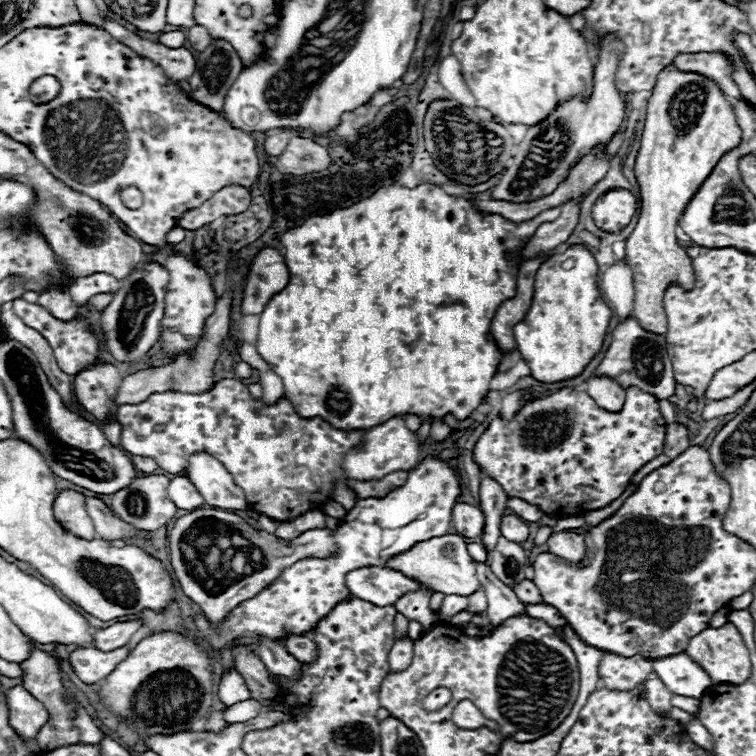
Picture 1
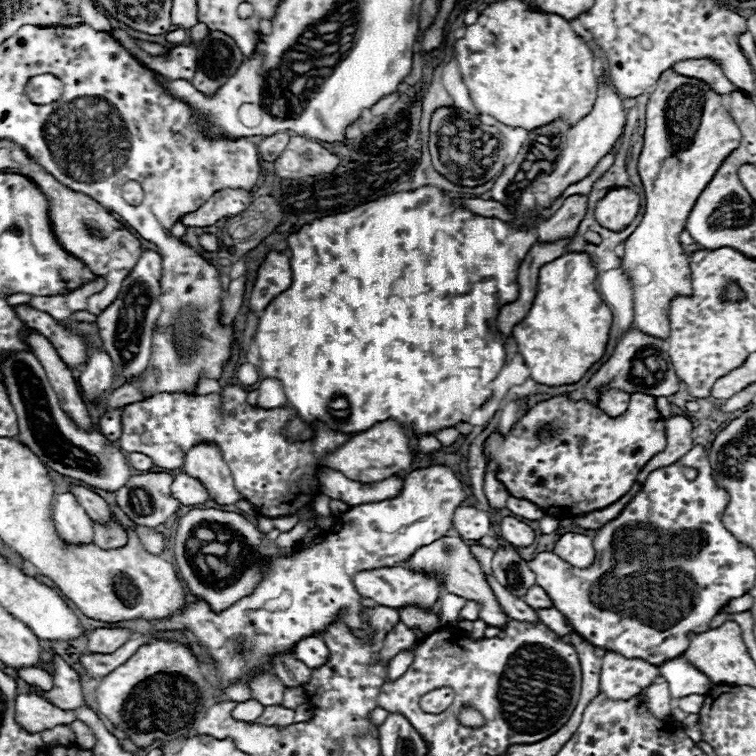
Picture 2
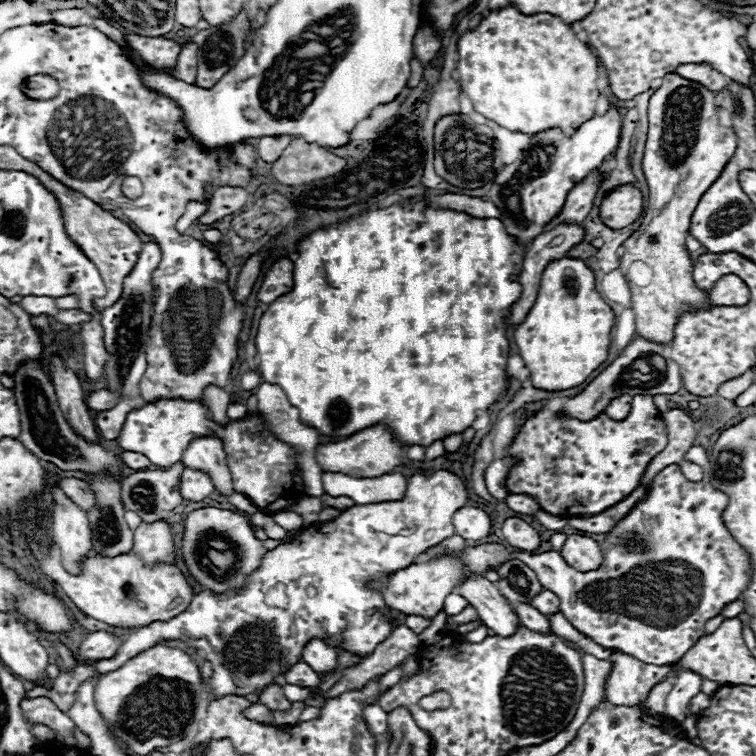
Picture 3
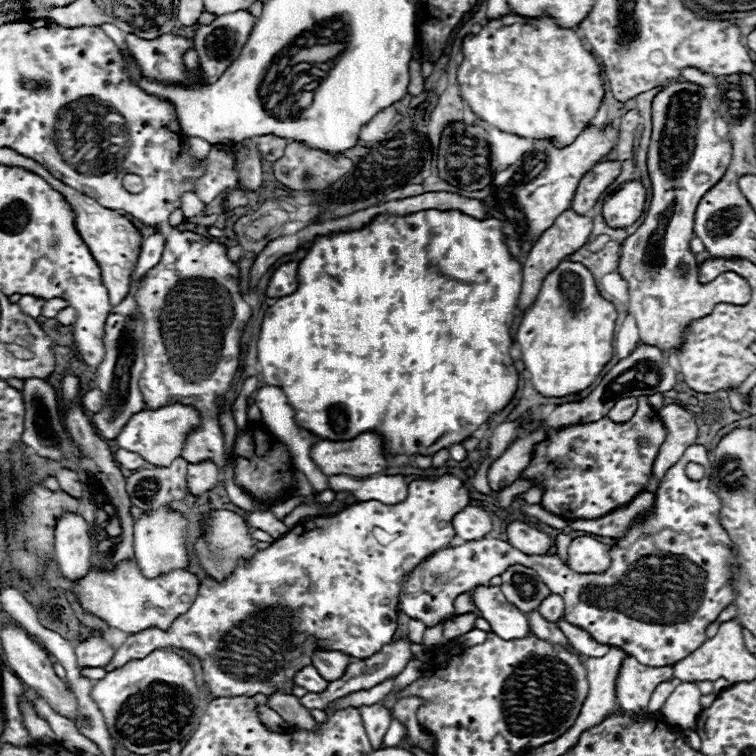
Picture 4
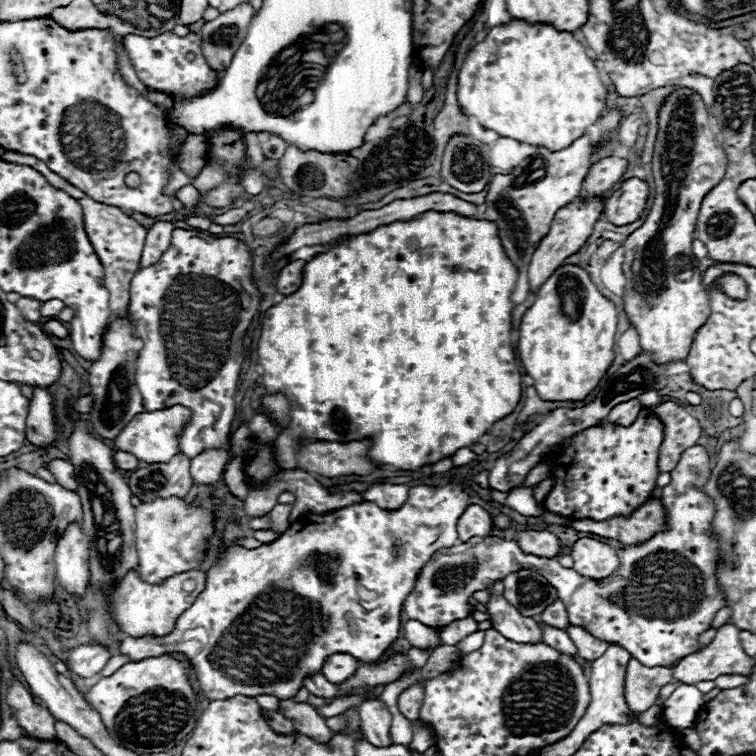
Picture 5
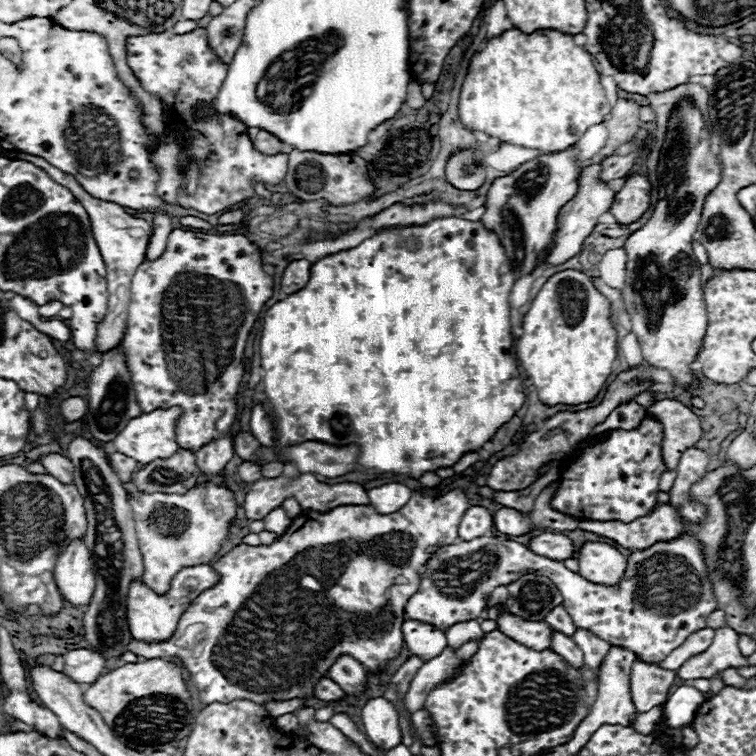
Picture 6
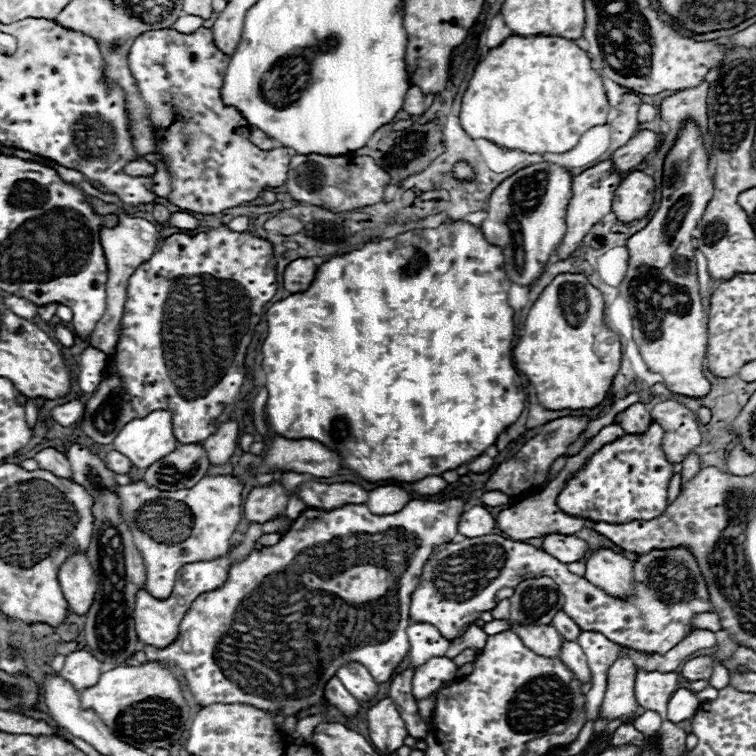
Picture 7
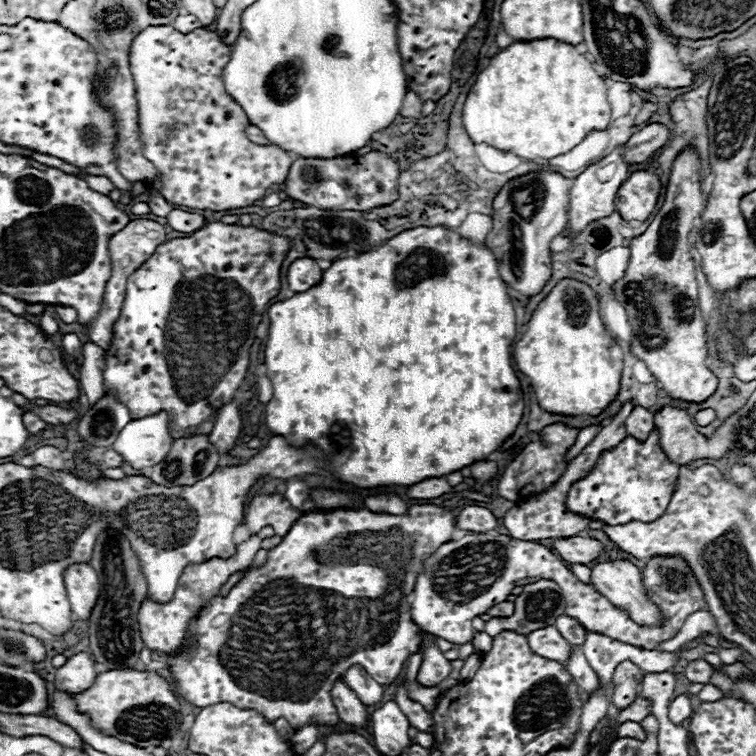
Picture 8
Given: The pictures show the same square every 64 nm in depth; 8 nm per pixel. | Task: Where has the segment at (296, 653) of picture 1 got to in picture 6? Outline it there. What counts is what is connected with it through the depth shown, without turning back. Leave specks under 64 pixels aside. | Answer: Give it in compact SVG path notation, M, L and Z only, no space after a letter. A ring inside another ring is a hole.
M340 656L328 670L328 678L332 678L344 692L360 694L366 684L366 670L352 656Z

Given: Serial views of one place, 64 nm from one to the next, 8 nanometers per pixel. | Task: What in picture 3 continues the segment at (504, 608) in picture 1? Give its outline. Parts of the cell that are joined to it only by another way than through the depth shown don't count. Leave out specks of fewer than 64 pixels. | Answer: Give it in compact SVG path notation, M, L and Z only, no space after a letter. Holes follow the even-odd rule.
M510 604L512 610L516 612L520 624L524 624L526 628L530 630L536 630L536 632L550 632L550 626L548 626L548 620L544 614L540 614L536 608L532 608L530 604Z

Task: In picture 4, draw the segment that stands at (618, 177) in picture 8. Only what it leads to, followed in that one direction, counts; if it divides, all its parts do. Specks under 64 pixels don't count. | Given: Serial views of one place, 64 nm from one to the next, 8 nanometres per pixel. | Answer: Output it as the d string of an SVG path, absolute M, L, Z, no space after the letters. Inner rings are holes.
M564 210L564 214L560 214L556 218L556 222L536 240L536 244L532 246L532 250L526 256L524 278L522 278L522 292L520 292L520 300L518 300L518 310L526 312L534 304L536 294L540 292L540 284L542 284L544 276L550 270L554 270L560 264L560 260L564 260L568 254L572 254L580 246L584 246L586 240L588 240L588 236L590 236L590 232L592 232L592 218L588 218L588 216L578 216L572 210Z

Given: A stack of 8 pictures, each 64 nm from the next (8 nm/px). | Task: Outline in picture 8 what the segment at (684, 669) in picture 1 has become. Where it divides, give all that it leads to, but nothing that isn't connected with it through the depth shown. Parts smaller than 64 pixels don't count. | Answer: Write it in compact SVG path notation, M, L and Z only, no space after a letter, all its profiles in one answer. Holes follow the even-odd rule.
M678 694L678 696L670 702L670 712L668 712L668 716L670 716L670 720L672 720L674 724L680 724L682 720L690 718L692 712L694 712L694 706L692 706L690 696L688 696L688 694Z

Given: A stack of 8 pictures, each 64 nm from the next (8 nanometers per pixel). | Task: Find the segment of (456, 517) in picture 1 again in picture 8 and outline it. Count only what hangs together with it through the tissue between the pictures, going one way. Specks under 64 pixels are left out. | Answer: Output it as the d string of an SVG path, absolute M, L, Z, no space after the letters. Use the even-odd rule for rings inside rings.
M482 506L464 508L458 514L456 522L458 522L460 530L474 532L474 534L486 534L486 532L490 532L490 530L494 530L498 526L496 516L488 508L482 508Z

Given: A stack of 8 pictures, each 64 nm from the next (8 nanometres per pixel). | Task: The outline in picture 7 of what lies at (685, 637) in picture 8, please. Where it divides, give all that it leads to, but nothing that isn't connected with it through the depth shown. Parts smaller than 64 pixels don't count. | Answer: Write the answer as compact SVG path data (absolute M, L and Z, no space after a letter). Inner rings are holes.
M704 612L704 614L700 614L698 618L694 618L694 624L700 630L712 630L712 632L722 630L722 624L720 624L720 618L718 618L716 612Z

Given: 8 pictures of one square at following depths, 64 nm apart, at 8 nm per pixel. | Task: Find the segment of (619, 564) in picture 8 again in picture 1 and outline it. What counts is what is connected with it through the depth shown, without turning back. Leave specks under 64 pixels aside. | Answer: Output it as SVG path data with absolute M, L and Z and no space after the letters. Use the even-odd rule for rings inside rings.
M552 532L546 544L548 544L548 552L566 558L570 562L580 562L586 552L584 538L574 532Z

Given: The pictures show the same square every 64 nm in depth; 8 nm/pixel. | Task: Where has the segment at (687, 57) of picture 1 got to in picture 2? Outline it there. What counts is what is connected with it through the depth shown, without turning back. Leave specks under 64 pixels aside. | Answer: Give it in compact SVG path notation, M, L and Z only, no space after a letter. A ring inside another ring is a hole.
M696 58L696 60L680 60L676 62L674 70L678 74L684 76L692 76L692 78L700 78L704 82L708 82L712 86L712 90L716 90L718 94L732 94L734 90L738 90L724 74L724 70L720 68L718 62L710 60L710 58Z

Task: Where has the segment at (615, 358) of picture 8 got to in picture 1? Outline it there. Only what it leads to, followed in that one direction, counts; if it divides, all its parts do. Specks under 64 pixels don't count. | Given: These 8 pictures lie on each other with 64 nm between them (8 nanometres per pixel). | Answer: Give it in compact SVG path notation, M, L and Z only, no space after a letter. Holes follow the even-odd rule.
M574 244L564 252L554 252L540 264L534 278L532 304L524 320L512 328L518 352L530 366L532 376L536 380L560 382L574 378L600 350L602 340L608 332L612 310L602 300L596 278L598 278L596 260L592 252L580 244ZM566 258L574 258L572 270L564 270L560 266L560 262Z

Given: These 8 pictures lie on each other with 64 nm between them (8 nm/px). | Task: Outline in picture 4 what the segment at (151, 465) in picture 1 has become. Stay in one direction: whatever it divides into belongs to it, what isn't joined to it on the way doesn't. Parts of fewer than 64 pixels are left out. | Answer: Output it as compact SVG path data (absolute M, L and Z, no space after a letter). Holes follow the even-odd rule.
M122 448L116 452L116 460L118 460L124 468L128 468L128 470L140 470L140 468L146 466L146 460L144 460L144 458L140 458L138 454L132 454L132 452L128 452L128 450L122 450Z

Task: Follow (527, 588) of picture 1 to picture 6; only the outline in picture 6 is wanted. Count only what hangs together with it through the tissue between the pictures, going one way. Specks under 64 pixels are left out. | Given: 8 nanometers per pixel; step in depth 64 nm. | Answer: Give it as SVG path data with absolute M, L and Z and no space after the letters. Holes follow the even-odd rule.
M556 606L554 610L550 610L550 612L544 616L544 622L546 622L548 626L552 626L552 630L564 632L564 634L568 634L568 636L572 636L574 630L576 630L576 626L572 624L572 620L570 620L568 612L564 610L564 606Z

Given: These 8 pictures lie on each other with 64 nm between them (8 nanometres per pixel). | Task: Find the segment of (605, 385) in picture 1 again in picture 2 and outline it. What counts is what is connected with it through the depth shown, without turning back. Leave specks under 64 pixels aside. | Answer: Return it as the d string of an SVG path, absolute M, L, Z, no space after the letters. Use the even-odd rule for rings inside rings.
M602 388L600 390L600 404L598 404L598 408L614 418L614 416L620 416L626 410L628 400L630 400L630 394L622 392L622 390Z

